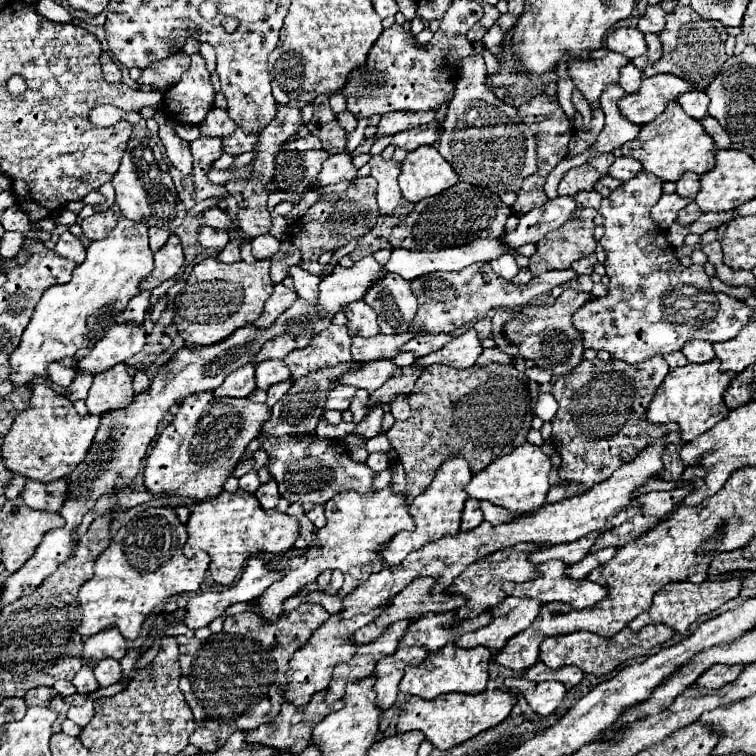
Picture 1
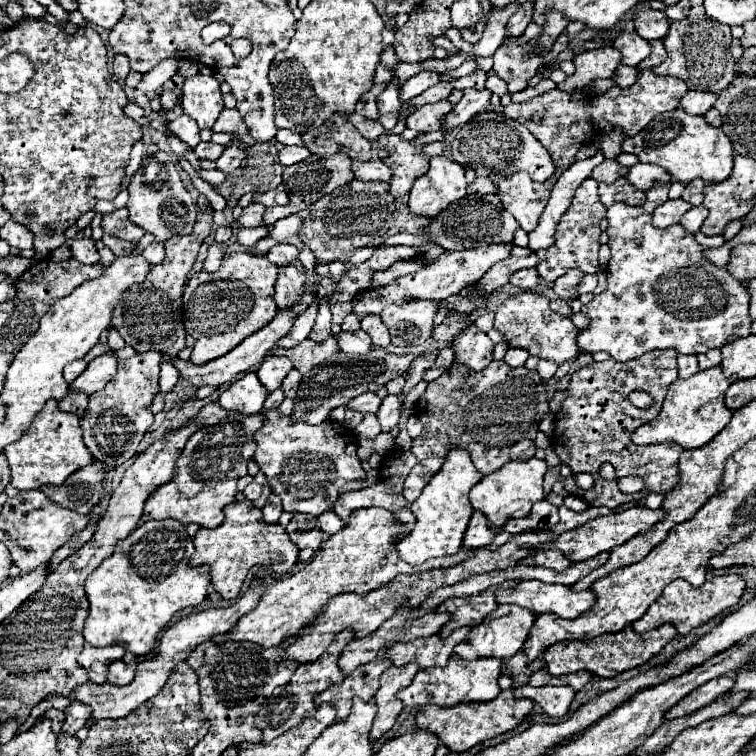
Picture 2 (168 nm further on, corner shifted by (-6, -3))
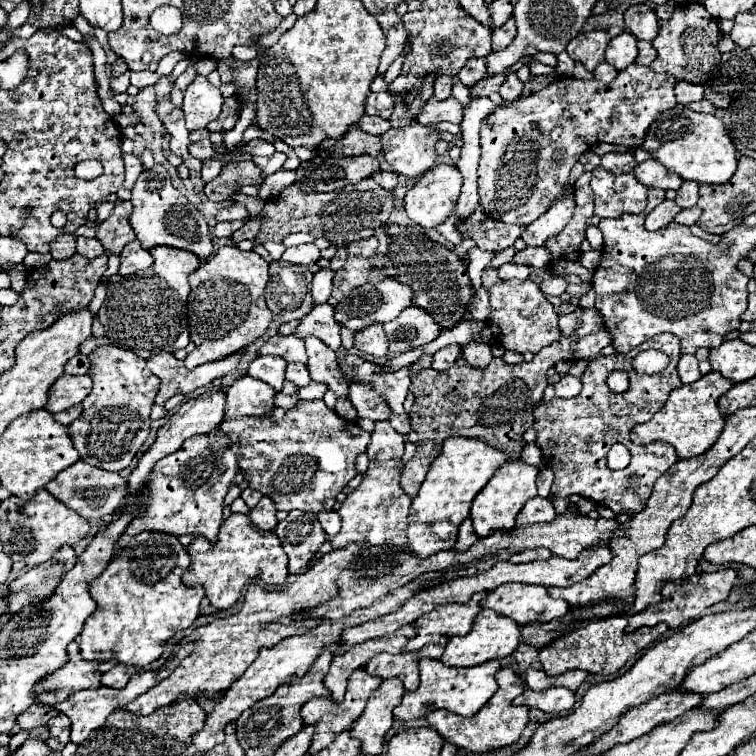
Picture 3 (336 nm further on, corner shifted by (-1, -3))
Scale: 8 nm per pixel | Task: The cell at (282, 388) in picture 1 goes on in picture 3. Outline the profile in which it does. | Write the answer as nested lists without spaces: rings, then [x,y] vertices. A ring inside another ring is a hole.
[[[301,362],[287,364],[287,380],[293,382],[293,384],[297,384],[297,386],[307,386],[311,382],[307,366],[301,364]]]

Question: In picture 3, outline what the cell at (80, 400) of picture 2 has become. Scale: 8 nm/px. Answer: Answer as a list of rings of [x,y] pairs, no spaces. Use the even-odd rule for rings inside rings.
[[[77,404],[77,406],[71,406],[71,408],[67,408],[67,410],[63,410],[63,412],[57,412],[57,414],[53,414],[53,418],[59,422],[59,424],[71,424],[79,414],[81,414],[81,404]]]

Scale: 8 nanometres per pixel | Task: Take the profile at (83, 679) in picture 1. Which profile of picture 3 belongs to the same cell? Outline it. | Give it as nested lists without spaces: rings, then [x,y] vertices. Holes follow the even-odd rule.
[[[55,716],[47,722],[49,738],[45,740],[51,750],[61,750],[69,742],[69,720],[65,716]]]

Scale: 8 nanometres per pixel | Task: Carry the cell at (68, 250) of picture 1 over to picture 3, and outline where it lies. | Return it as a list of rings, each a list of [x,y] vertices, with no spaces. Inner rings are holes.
[[[79,236],[77,238],[77,252],[89,260],[97,258],[99,254],[103,254],[103,246],[97,238],[85,238],[85,236]]]

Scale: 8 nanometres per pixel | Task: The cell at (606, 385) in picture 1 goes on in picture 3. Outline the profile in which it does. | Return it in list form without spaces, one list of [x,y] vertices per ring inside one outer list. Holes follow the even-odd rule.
[[[657,334],[651,340],[643,342],[641,346],[633,348],[629,354],[613,354],[613,356],[597,356],[589,362],[587,370],[581,376],[583,390],[575,398],[551,398],[549,402],[541,400],[535,406],[535,422],[533,428],[537,430],[535,444],[541,448],[545,462],[555,472],[555,482],[551,486],[553,498],[569,498],[571,494],[579,494],[583,498],[593,500],[599,506],[611,508],[615,514],[637,514],[645,508],[649,494],[653,490],[655,480],[669,470],[679,458],[673,446],[665,442],[637,446],[629,440],[629,430],[637,422],[645,422],[653,418],[655,412],[667,402],[671,390],[681,388],[683,382],[677,374],[679,362],[679,338],[675,334]],[[647,348],[663,350],[671,356],[669,366],[659,374],[637,374],[631,366],[633,356]],[[611,370],[625,370],[629,374],[631,386],[627,392],[617,394],[611,392],[605,384],[605,378]],[[621,442],[631,450],[631,464],[625,470],[609,470],[607,466],[607,452],[609,448]]]

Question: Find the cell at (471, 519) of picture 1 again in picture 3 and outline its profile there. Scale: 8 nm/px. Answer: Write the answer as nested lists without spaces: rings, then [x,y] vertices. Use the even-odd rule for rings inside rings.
[[[471,518],[463,520],[463,524],[461,524],[461,528],[459,528],[457,542],[455,542],[455,550],[457,550],[457,552],[465,552],[465,550],[469,550],[477,540],[479,540],[479,536],[473,532]]]

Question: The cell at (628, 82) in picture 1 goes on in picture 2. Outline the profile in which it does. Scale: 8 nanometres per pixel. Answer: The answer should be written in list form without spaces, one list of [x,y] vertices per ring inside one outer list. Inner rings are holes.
[[[618,66],[614,82],[620,88],[630,88],[636,82],[636,78],[638,78],[638,68],[634,68],[634,66]]]

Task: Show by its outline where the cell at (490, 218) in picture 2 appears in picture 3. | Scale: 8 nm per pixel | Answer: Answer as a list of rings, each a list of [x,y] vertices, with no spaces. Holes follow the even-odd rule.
[[[481,206],[475,210],[471,218],[467,218],[467,222],[461,222],[459,228],[461,234],[465,238],[473,238],[481,250],[495,254],[513,246],[513,242],[521,236],[517,234],[517,224],[505,224],[489,218],[487,214],[483,214]]]

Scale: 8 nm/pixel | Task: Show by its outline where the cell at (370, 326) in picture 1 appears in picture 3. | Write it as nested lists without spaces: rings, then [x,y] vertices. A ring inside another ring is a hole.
[[[381,324],[367,326],[365,330],[355,334],[355,348],[361,354],[371,354],[371,356],[381,358],[381,356],[387,356],[387,346],[389,346],[387,334]]]

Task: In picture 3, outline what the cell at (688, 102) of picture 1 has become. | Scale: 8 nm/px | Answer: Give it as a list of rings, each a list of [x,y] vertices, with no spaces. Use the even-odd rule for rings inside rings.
[[[677,82],[675,84],[675,96],[677,96],[679,104],[703,100],[703,86],[701,84],[689,84],[689,82]]]

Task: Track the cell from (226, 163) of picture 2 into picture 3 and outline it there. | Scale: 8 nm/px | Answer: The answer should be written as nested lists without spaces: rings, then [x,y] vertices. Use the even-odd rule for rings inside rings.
[[[207,160],[207,162],[203,162],[201,180],[203,180],[205,184],[207,184],[207,182],[211,182],[215,176],[219,176],[221,168],[223,168],[223,162],[221,162],[221,160]]]

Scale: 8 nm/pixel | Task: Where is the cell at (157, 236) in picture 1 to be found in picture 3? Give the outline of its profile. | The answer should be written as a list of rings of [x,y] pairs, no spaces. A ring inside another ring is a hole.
[[[131,242],[129,246],[125,246],[125,250],[119,254],[119,274],[121,276],[129,276],[137,270],[145,270],[149,266],[153,266],[153,258],[147,250],[143,250],[139,246],[139,242]]]

